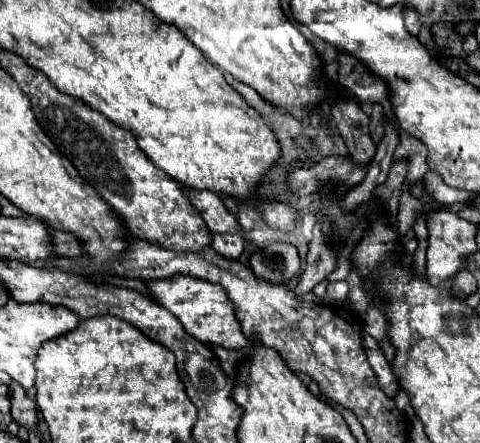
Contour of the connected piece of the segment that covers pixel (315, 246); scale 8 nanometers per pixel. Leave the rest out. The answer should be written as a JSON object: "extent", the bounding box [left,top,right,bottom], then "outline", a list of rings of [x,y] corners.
{"extent":[294,225,336,301],"outline":[[[320,225],[314,227],[314,237],[308,247],[310,251],[306,257],[306,269],[294,289],[296,301],[302,301],[306,293],[310,293],[318,283],[326,281],[326,277],[336,269],[336,255],[328,251],[328,243],[324,243],[324,235],[320,235]]]}

